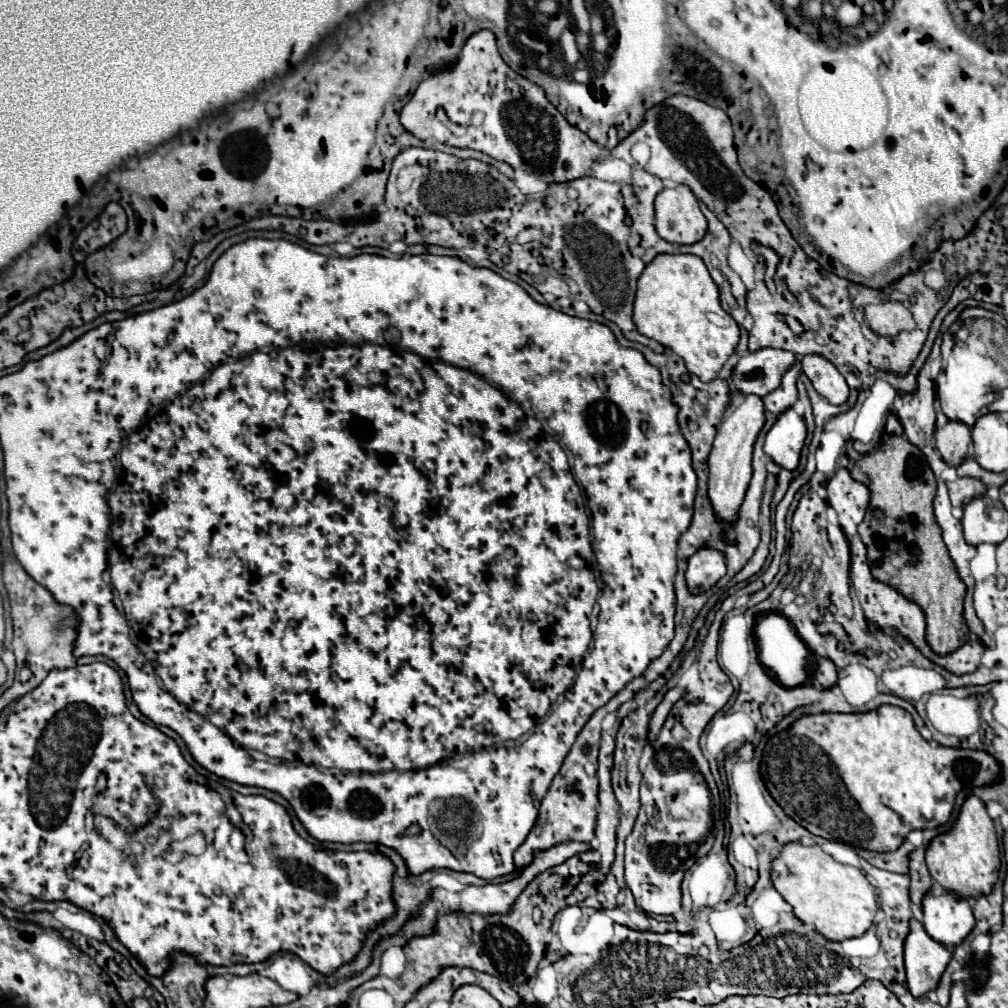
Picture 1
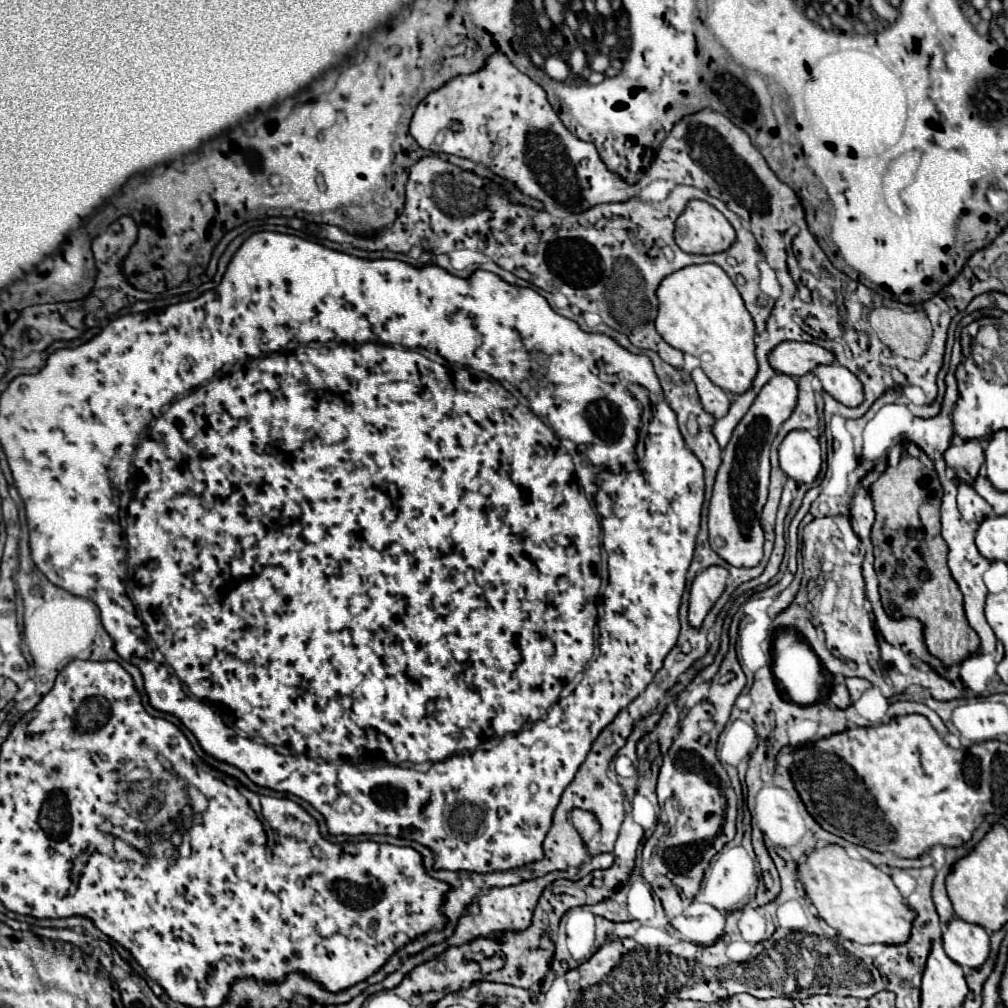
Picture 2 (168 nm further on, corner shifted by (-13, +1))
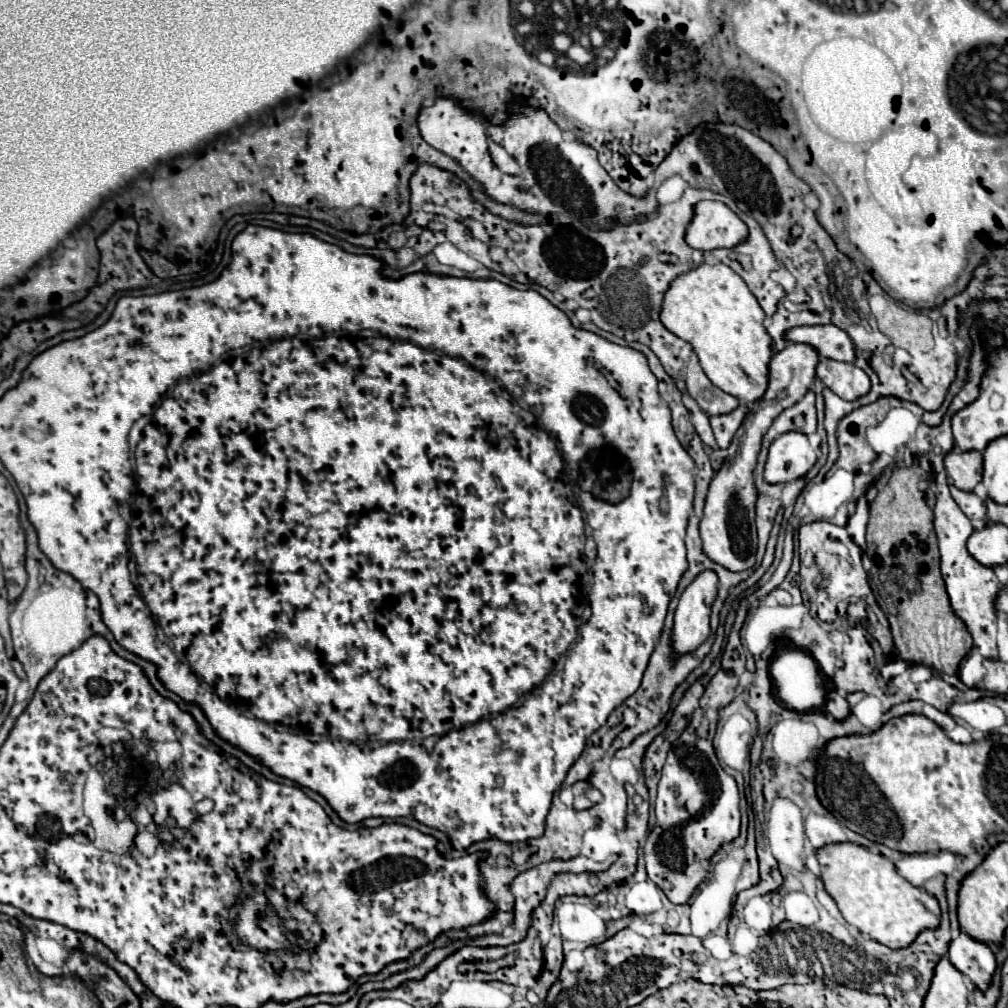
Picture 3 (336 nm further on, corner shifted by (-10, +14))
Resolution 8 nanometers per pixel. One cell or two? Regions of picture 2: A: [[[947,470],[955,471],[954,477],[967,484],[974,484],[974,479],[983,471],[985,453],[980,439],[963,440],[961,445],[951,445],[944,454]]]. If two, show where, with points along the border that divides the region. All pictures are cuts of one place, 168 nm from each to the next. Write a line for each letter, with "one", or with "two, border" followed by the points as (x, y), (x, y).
A: one

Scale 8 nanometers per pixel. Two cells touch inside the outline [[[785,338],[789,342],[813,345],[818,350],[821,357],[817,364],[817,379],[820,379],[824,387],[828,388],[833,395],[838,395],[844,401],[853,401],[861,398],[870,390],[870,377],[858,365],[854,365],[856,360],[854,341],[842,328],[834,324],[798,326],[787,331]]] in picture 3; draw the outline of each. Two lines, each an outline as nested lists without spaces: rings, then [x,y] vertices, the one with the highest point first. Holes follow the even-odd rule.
[[[834,324],[798,326],[787,331],[785,338],[789,342],[813,345],[823,358],[847,363],[856,360],[854,341],[845,330]]]
[[[820,357],[816,374],[825,388],[828,388],[833,395],[843,398],[844,401],[861,398],[871,388],[870,377],[854,363]]]

